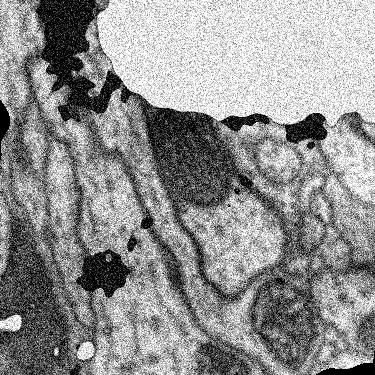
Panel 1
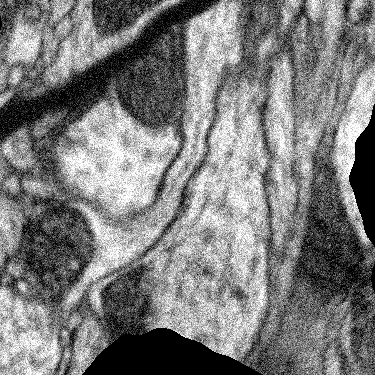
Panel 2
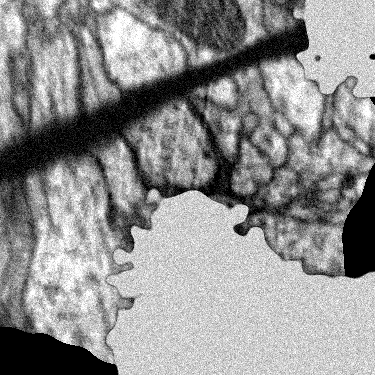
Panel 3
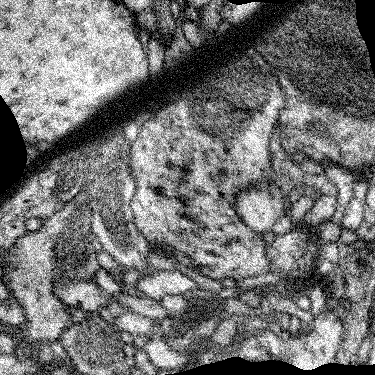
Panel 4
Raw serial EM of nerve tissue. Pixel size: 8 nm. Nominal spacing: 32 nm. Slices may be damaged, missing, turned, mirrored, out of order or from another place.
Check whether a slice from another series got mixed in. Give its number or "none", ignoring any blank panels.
4

